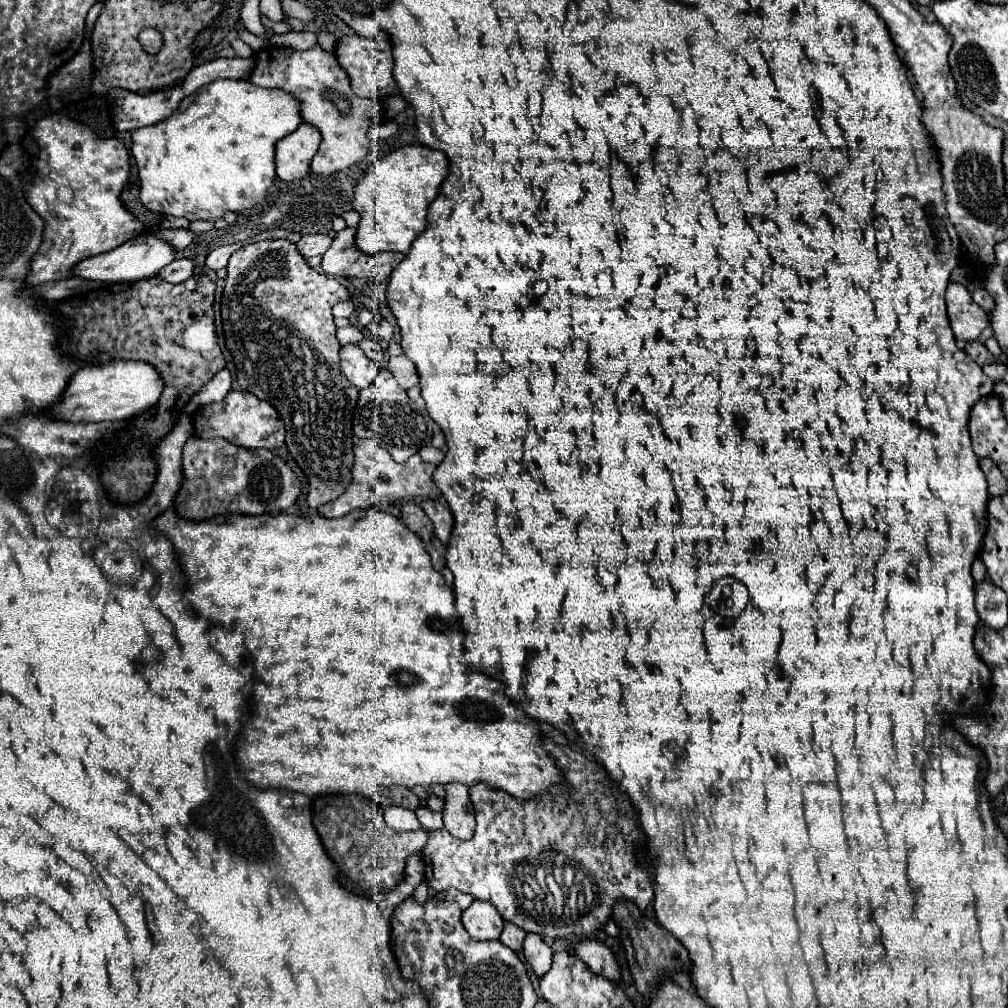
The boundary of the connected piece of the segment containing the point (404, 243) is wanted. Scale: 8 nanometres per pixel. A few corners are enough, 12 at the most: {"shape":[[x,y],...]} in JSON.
{"shape":[[417,143],[355,187],[355,247],[399,251],[427,229],[447,155]]}

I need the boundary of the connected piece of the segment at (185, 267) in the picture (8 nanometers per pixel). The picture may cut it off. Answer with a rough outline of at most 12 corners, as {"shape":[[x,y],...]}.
{"shape":[[175,259],[157,273],[167,283],[193,275],[189,259]]}

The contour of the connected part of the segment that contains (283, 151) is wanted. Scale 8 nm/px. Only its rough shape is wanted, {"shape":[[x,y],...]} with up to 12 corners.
{"shape":[[311,123],[275,143],[283,181],[303,179],[319,149]]}

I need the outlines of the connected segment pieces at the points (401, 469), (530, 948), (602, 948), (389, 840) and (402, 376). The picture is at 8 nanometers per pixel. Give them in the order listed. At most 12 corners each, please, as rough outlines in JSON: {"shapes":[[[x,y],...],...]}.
{"shapes":[[[375,443],[355,445],[351,487],[321,505],[323,517],[387,509],[409,497],[437,499],[437,465],[395,463]],[[539,935],[525,937],[523,955],[537,977],[551,969],[553,951]],[[581,941],[573,953],[593,973],[621,979],[617,959],[599,941]],[[321,795],[315,829],[341,875],[389,891],[425,831],[363,795]],[[405,355],[389,357],[387,369],[397,383],[411,389],[419,383],[417,369]]]}

